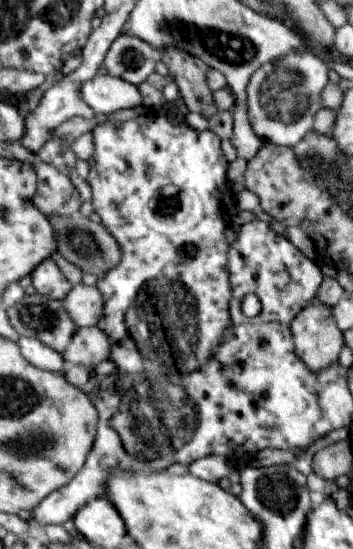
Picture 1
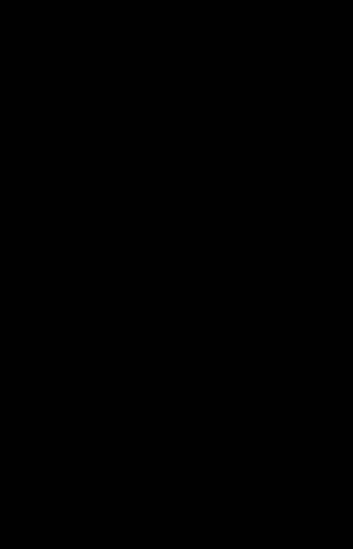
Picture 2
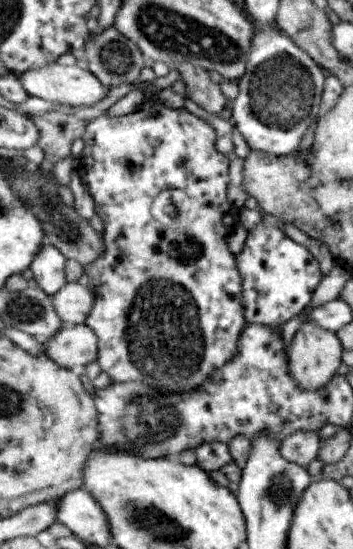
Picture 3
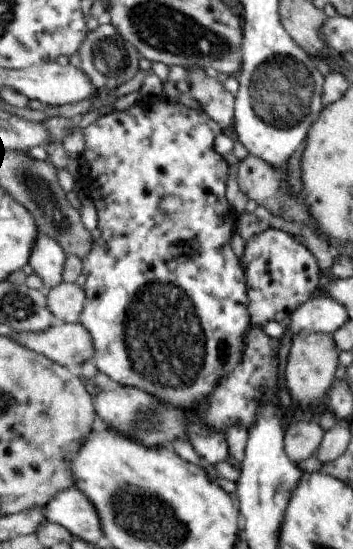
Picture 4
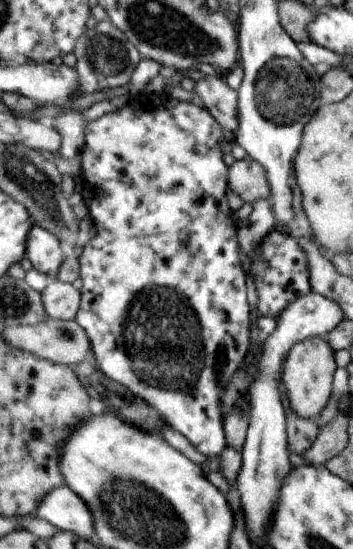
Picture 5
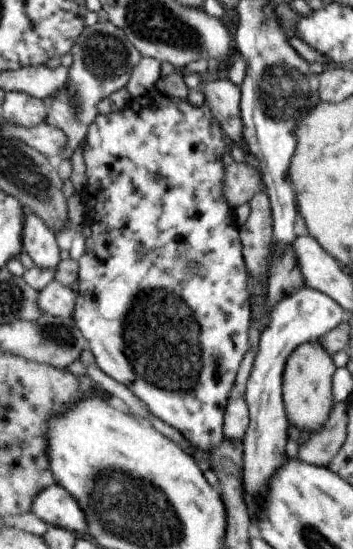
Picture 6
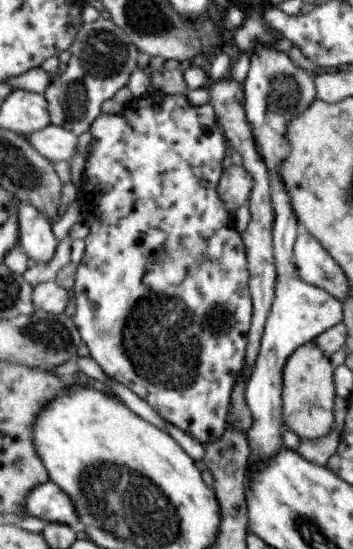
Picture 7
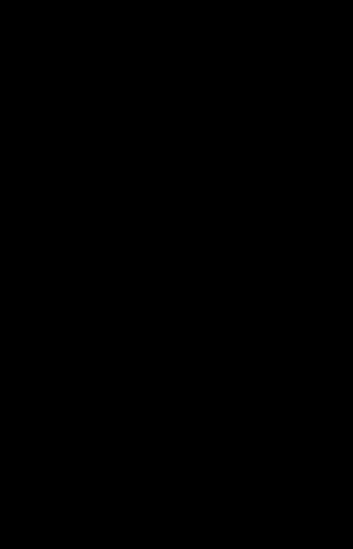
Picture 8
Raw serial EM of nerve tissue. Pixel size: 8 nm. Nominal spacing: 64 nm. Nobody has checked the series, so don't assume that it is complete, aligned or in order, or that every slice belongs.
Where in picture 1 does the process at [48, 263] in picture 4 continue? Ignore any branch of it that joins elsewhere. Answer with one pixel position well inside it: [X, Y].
[50, 279]

